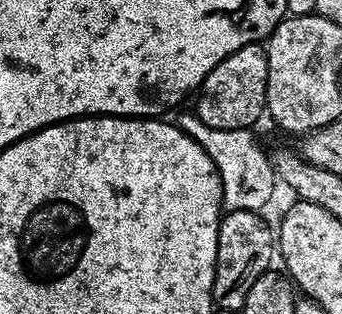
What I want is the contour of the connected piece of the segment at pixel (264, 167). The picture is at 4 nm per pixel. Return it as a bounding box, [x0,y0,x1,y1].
[177,112,279,212]

